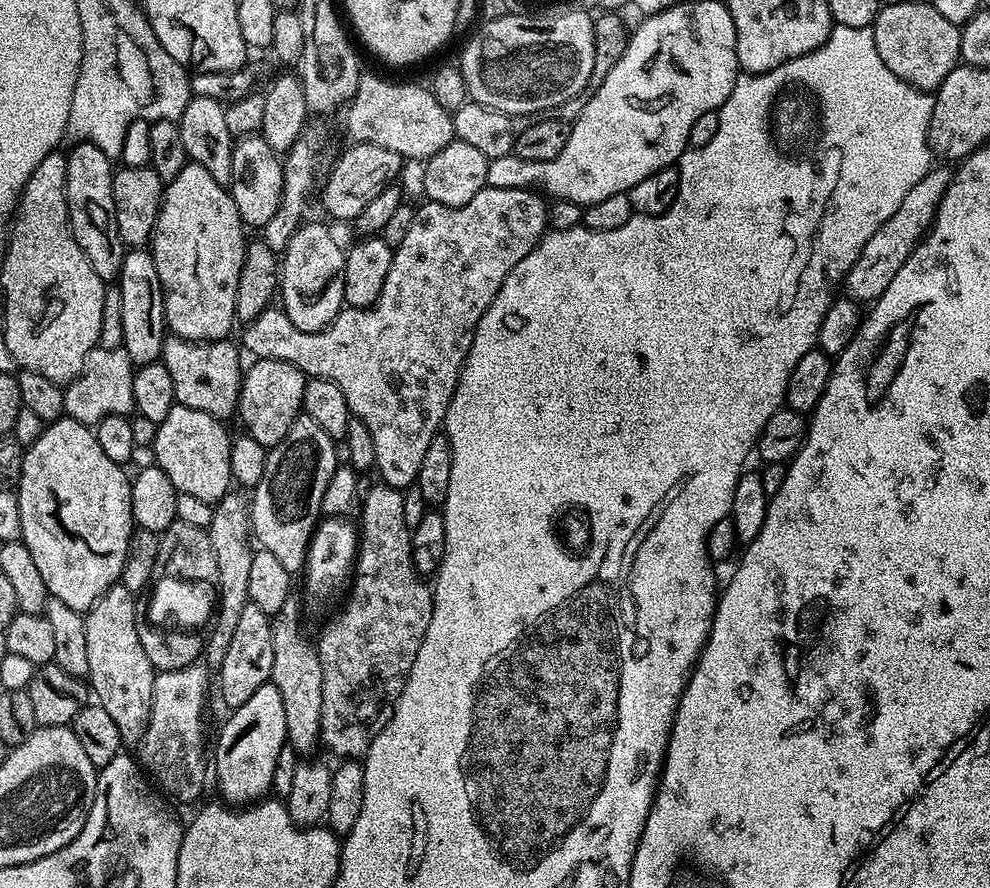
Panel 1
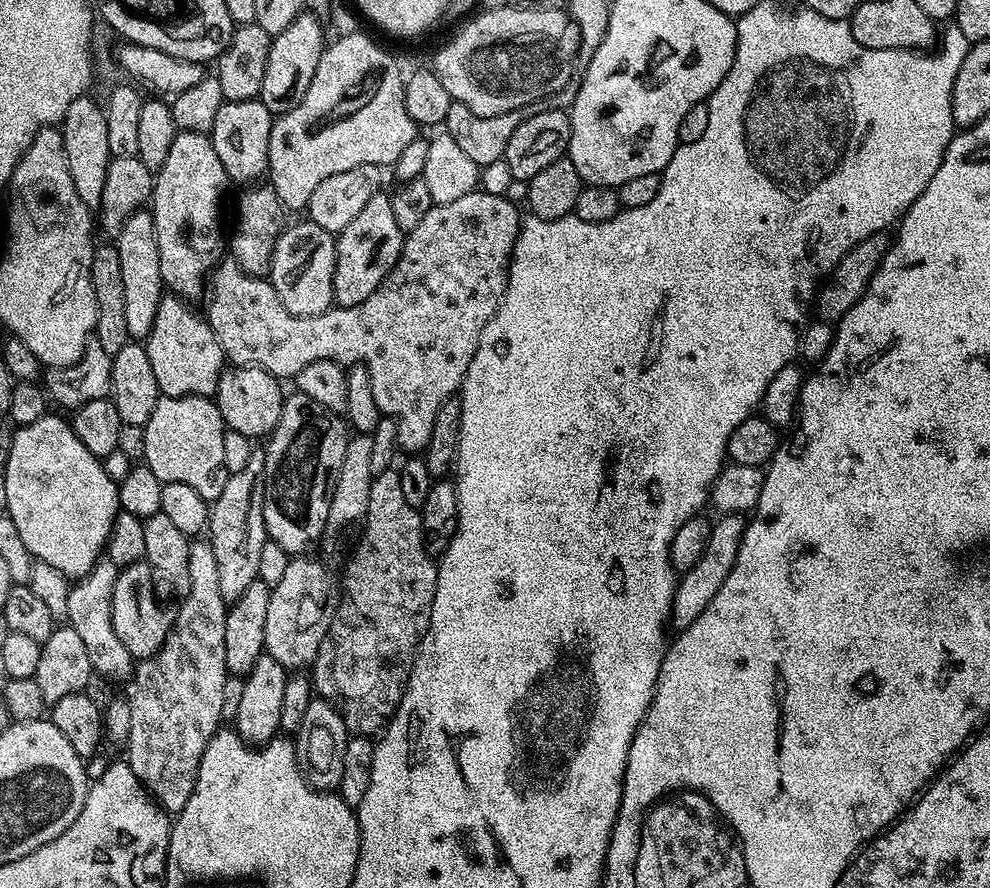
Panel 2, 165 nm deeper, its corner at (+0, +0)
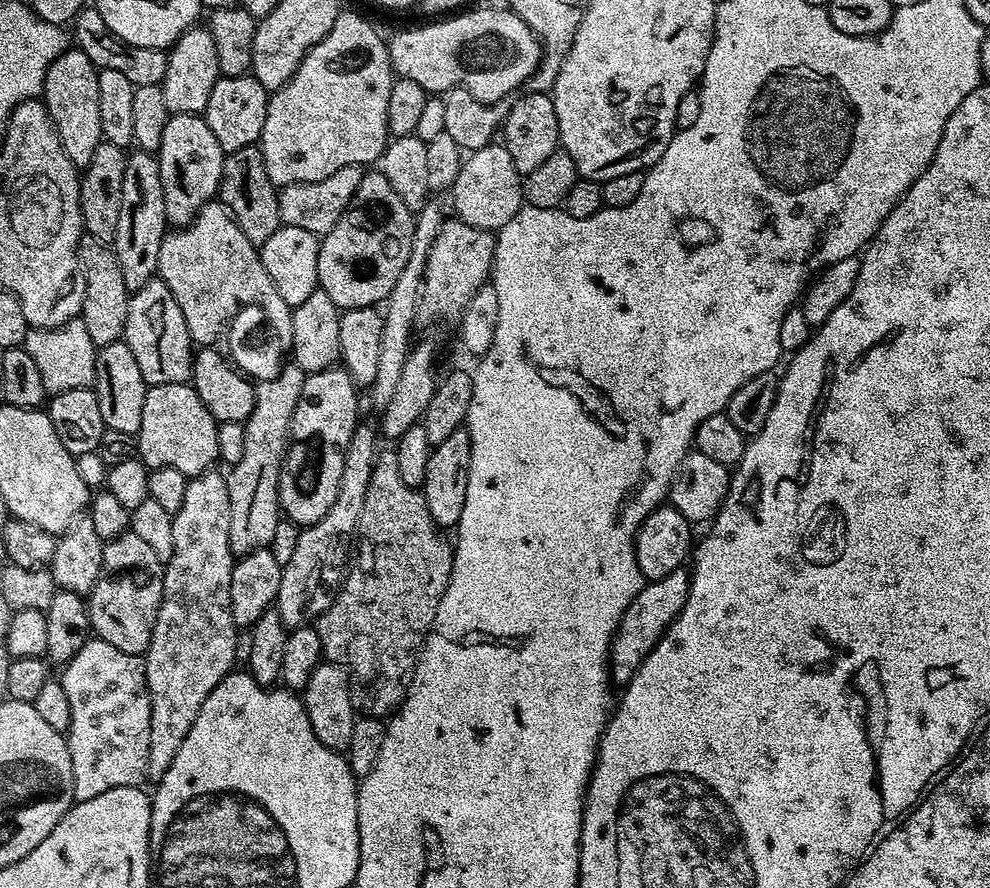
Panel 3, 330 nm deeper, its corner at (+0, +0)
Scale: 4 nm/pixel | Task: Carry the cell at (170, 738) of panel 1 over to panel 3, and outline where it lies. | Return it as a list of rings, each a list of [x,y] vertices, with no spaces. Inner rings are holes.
[[[209,470],[193,476],[185,486],[182,506],[172,514],[174,522],[174,550],[164,564],[162,602],[154,622],[154,634],[148,651],[143,653],[146,666],[146,686],[150,698],[150,754],[148,776],[159,778],[170,770],[174,754],[182,747],[202,702],[210,698],[210,690],[222,682],[237,667],[236,635],[238,629],[230,614],[230,574],[234,557],[230,550],[230,494],[225,473]]]

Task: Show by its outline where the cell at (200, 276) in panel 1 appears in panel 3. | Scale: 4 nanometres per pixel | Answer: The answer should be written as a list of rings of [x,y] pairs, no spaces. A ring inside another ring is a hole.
[[[169,115],[166,130],[162,130],[162,146],[158,153],[169,225],[190,224],[200,213],[200,208],[219,193],[225,155],[203,115]]]

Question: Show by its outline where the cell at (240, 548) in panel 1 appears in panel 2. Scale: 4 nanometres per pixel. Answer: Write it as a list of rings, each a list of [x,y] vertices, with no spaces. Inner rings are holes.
[[[254,450],[250,454],[250,462],[246,462],[246,466],[242,470],[238,470],[237,472],[231,473],[228,477],[228,481],[226,482],[226,487],[222,489],[222,494],[218,494],[218,498],[216,500],[211,501],[210,511],[208,513],[208,524],[206,529],[206,539],[209,544],[212,545],[212,549],[214,550],[214,563],[218,566],[218,587],[221,591],[221,596],[225,602],[231,602],[237,600],[238,598],[242,598],[242,594],[246,590],[246,586],[250,586],[252,583],[257,580],[257,576],[259,574],[258,564],[261,559],[262,546],[265,541],[268,540],[268,531],[266,530],[266,526],[264,525],[264,519],[262,518],[262,510],[264,509],[264,453],[260,450]]]

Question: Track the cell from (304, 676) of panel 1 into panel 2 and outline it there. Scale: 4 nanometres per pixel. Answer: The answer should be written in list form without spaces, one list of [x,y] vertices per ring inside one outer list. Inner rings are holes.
[[[301,554],[295,558],[289,559],[286,570],[283,572],[283,577],[279,580],[277,585],[271,587],[272,593],[270,594],[270,603],[266,610],[266,638],[264,639],[264,650],[267,656],[274,658],[278,662],[282,662],[282,666],[289,670],[304,670],[309,667],[315,661],[318,650],[322,646],[322,642],[326,638],[326,634],[330,630],[332,625],[332,616],[336,612],[336,606],[338,603],[338,592],[332,589],[332,576],[319,564],[316,560],[311,560],[311,555]]]

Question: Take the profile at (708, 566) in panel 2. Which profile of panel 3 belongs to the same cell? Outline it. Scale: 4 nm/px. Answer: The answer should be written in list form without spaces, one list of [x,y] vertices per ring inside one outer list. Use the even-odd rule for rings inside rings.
[[[680,567],[665,578],[645,583],[643,590],[630,602],[630,606],[619,620],[619,630],[612,639],[612,650],[609,653],[610,676],[617,685],[624,686],[632,680],[638,666],[649,656],[674,618],[681,613],[689,594],[690,584],[689,571],[685,567]]]

